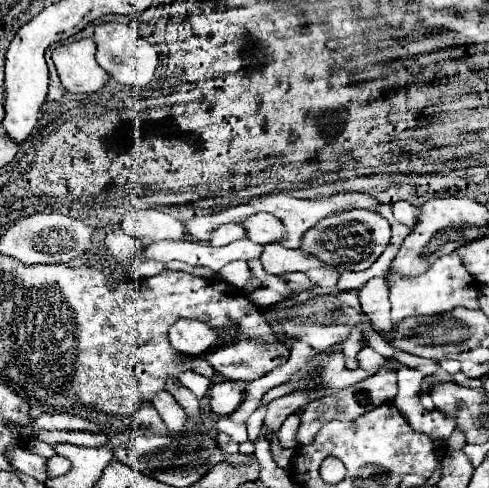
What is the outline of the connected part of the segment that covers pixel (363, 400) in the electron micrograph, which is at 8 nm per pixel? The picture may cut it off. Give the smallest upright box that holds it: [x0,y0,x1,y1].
[297,359,399,445]

